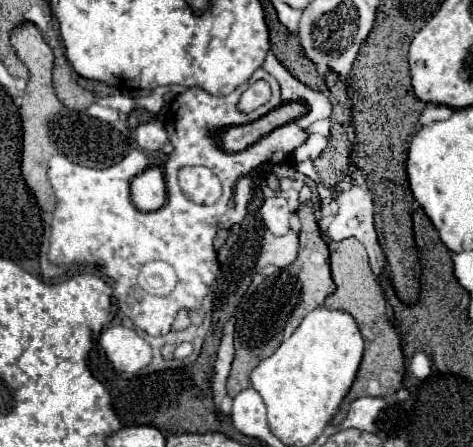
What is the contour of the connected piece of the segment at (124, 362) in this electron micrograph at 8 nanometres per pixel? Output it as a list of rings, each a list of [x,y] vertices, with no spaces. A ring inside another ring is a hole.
[[[110,325],[102,331],[100,347],[116,371],[136,373],[152,361],[152,347],[134,329],[122,325]]]

